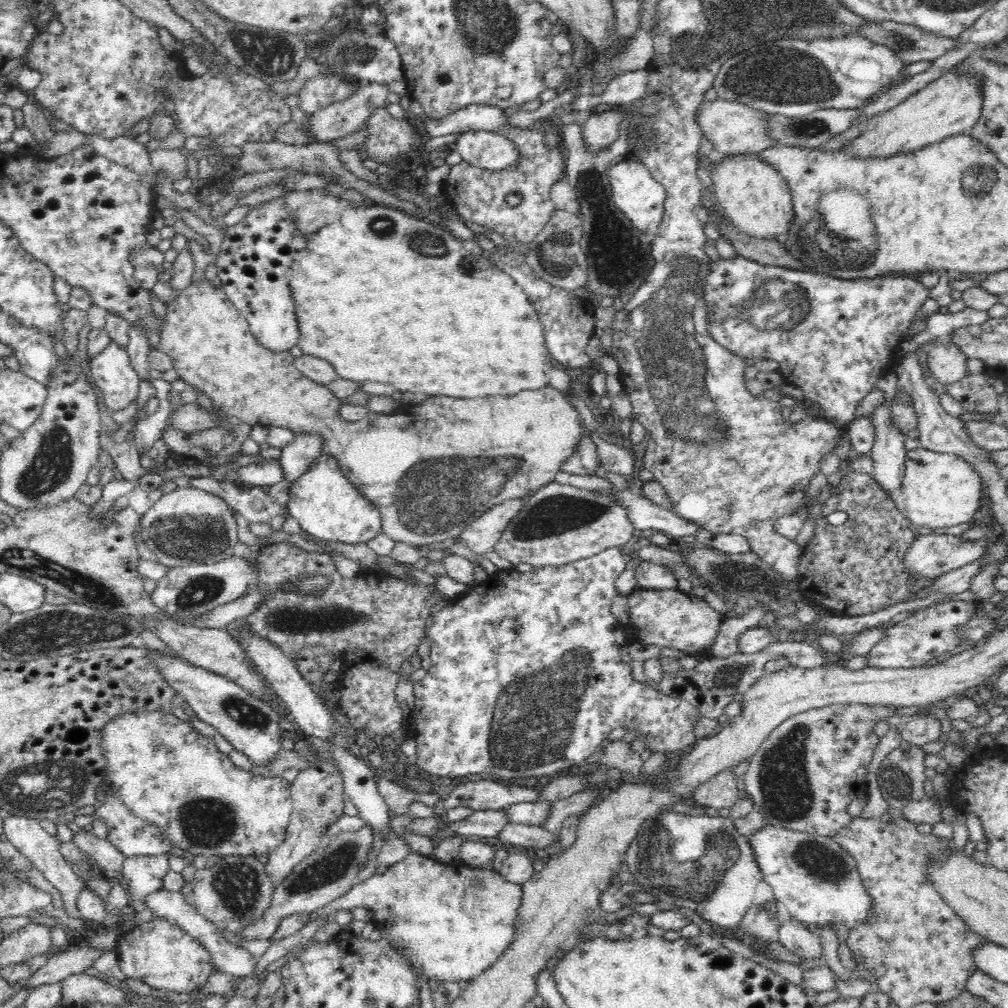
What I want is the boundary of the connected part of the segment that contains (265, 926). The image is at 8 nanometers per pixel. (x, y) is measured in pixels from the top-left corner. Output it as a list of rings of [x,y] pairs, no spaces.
[[[367,824],[353,832],[335,830],[332,838],[321,847],[320,851],[301,860],[292,872],[275,886],[272,905],[266,910],[262,920],[244,926],[244,930],[236,932],[236,935],[246,940],[270,939],[284,917],[314,912],[347,894],[355,885],[354,880],[360,874],[362,864],[368,862],[368,852],[374,840],[372,833],[373,830]]]

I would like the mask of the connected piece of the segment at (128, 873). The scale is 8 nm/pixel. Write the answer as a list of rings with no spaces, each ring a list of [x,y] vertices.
[[[169,855],[158,856],[126,856],[120,873],[122,881],[127,885],[131,897],[132,908],[137,920],[147,916],[147,899],[150,894],[165,889],[162,878],[169,870]]]

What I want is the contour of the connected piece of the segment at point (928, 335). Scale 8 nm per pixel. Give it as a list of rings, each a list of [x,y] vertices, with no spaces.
[[[970,307],[956,313],[934,313],[926,319],[926,329],[913,336],[913,344],[929,342],[940,336],[950,336],[954,329],[982,324],[986,320],[988,320],[986,311]]]

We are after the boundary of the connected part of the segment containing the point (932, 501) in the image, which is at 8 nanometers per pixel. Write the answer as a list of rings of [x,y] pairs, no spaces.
[[[918,447],[906,452],[905,475],[894,499],[900,512],[916,526],[946,528],[973,521],[983,488],[980,475],[969,462],[953,454]]]

